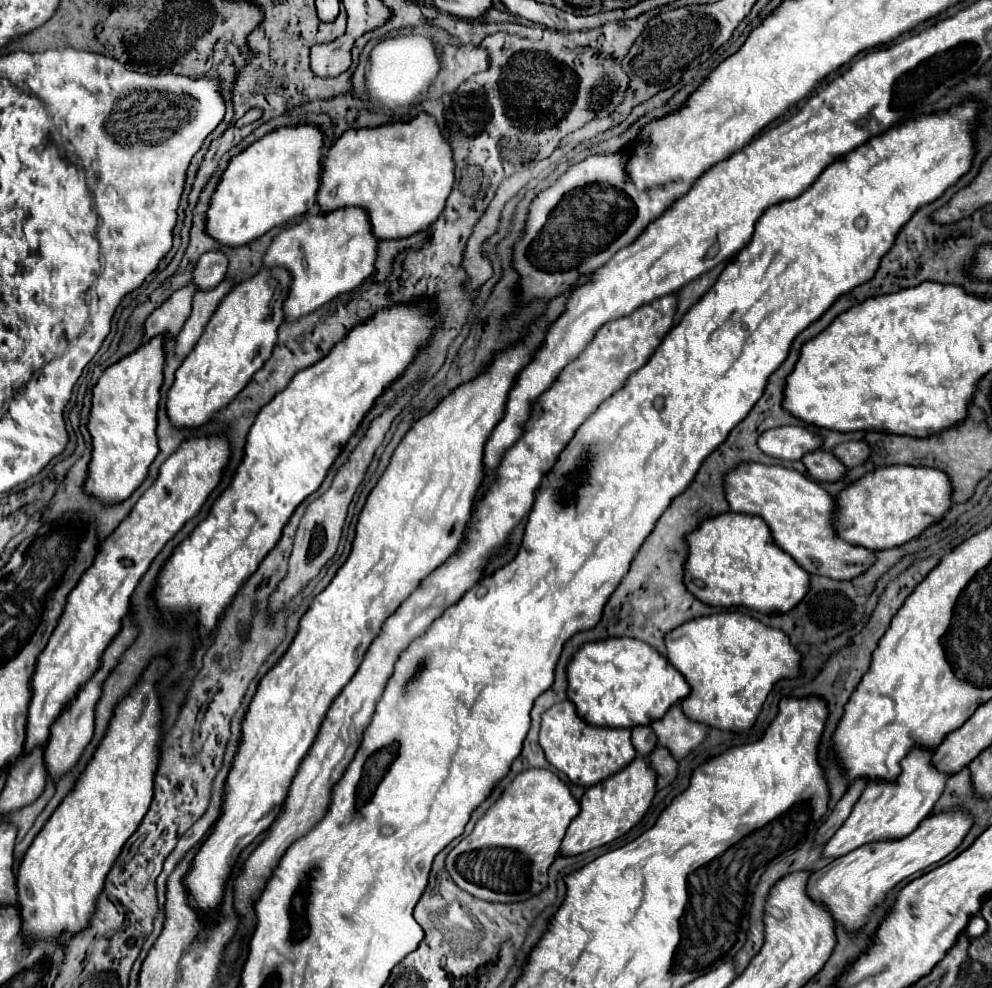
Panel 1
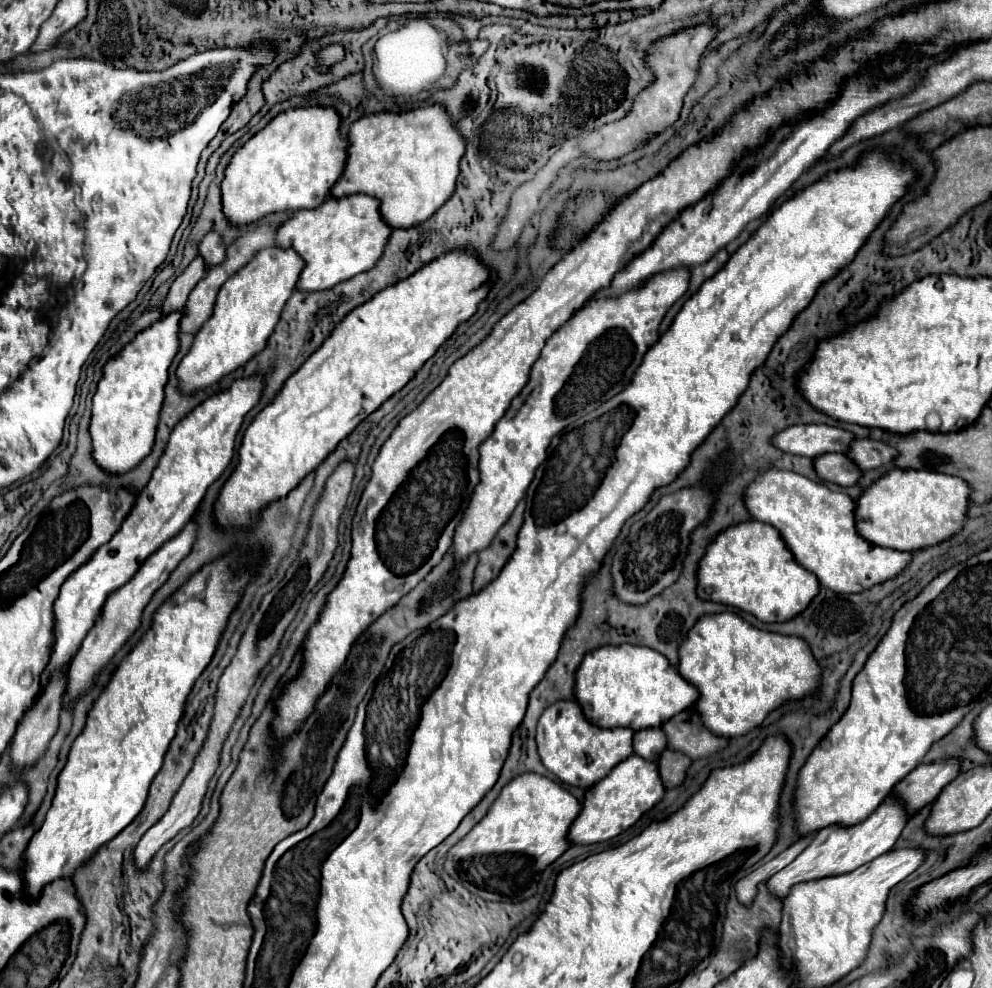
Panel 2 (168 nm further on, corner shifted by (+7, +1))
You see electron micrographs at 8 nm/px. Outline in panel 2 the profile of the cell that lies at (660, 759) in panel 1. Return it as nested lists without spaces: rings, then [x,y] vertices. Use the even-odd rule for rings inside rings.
[[[664,750],[660,756],[660,778],[664,782],[666,788],[678,788],[684,778],[686,778],[686,770],[690,768],[692,760],[686,758],[686,754],[676,752],[676,750]]]

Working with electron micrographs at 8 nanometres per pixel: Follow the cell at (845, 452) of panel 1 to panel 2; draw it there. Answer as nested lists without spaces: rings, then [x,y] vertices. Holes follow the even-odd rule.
[[[862,438],[862,440],[852,442],[848,456],[866,472],[872,468],[886,466],[888,462],[892,462],[898,456],[898,452],[884,442],[876,442],[872,438]]]

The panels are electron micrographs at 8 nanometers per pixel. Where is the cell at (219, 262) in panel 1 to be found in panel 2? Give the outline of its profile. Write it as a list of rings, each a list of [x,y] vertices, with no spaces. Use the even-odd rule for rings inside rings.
[[[214,230],[202,238],[198,252],[204,256],[208,266],[216,266],[226,258],[226,246],[224,246],[222,238],[218,236],[218,232],[214,232]]]

